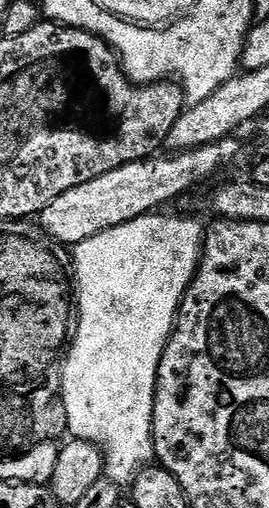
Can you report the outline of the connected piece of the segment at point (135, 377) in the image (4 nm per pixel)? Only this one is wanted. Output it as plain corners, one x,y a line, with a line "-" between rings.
164,213
143,215
134,221
111,227
86,241
75,244
76,256
73,259
71,256
70,263
72,261
71,266
74,268
74,303
78,308
78,318
74,324
77,327
77,333
70,340
70,346
67,348
67,351
69,350
68,356
65,357
64,367
62,366
60,371
60,394
63,395
66,417
68,418
67,434
74,439
90,441
95,447
99,447
104,452
104,478
114,481
121,489
127,488
135,479
137,473
143,471
145,467
153,462
156,454
156,446
152,440
152,414
154,413
158,365
162,361
162,353
166,349
168,338
172,335
172,328
176,326
176,316
180,309
180,302
184,299
184,295
196,275
196,268
200,265
201,250
202,227
199,227
192,219
167,219

